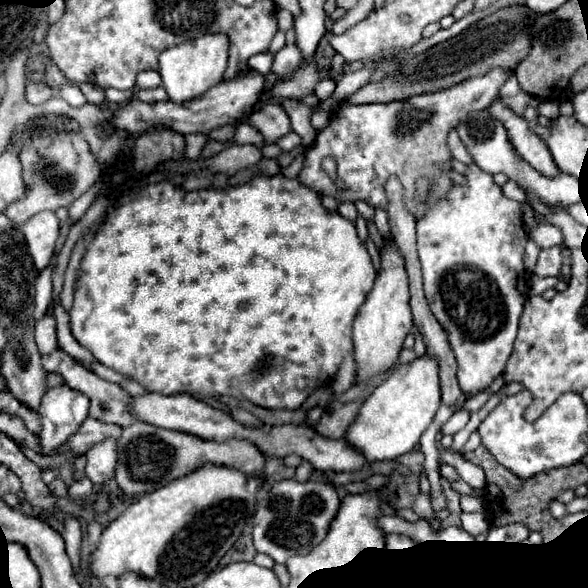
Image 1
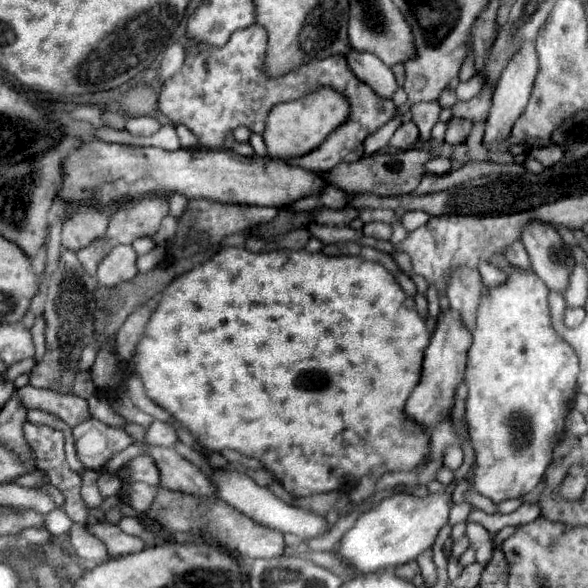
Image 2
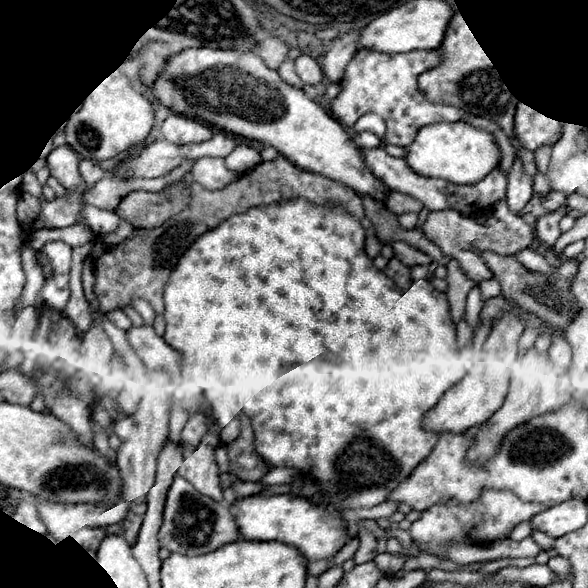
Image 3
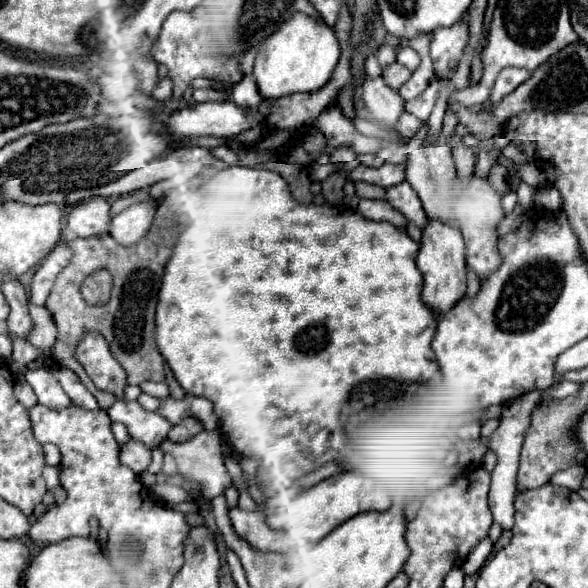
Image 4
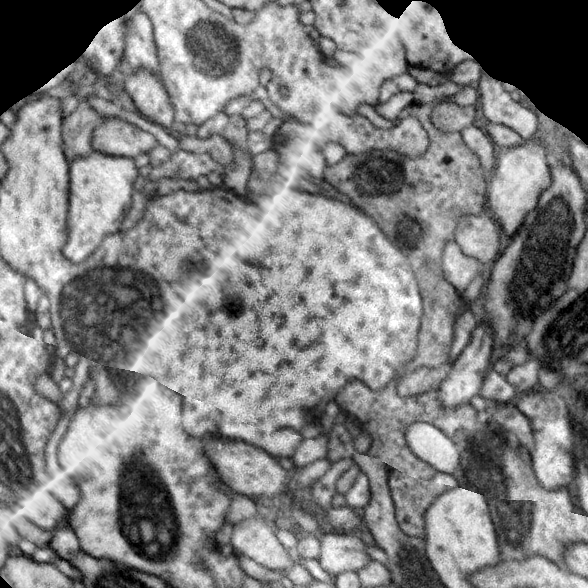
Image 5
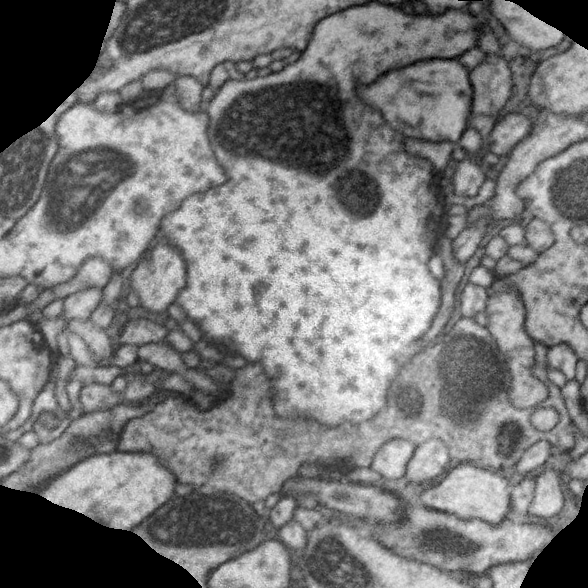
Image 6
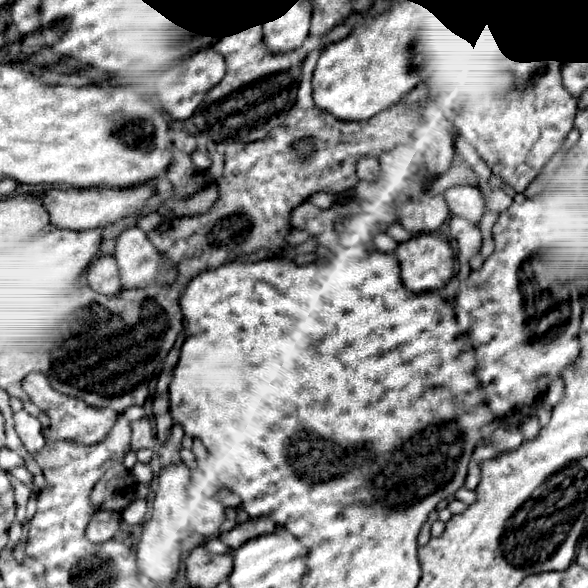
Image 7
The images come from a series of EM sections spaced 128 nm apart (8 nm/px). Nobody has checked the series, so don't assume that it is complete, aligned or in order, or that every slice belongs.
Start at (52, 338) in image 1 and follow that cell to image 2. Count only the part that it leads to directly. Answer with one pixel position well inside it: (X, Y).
(83, 386)

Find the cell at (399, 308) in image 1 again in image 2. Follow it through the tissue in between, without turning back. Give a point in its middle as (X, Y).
(444, 370)

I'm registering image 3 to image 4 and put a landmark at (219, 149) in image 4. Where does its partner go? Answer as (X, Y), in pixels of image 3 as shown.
(354, 185)

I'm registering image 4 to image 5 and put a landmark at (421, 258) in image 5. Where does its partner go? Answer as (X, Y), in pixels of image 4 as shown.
(156, 254)

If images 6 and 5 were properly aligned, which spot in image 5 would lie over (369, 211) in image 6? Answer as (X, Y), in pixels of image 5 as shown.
(200, 264)

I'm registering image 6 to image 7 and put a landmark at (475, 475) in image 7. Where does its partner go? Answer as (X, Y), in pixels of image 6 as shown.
(217, 82)

